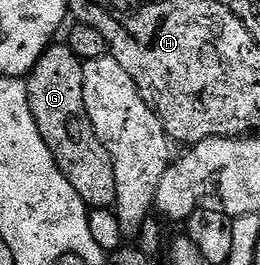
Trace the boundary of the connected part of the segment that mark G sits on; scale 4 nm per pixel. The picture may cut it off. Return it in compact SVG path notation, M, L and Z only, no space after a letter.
M53 44L44 51L32 73L27 75L28 111L38 124L38 132L50 148L62 176L70 180L84 205L98 210L115 207L114 164L98 140L84 107L84 62L66 44Z

